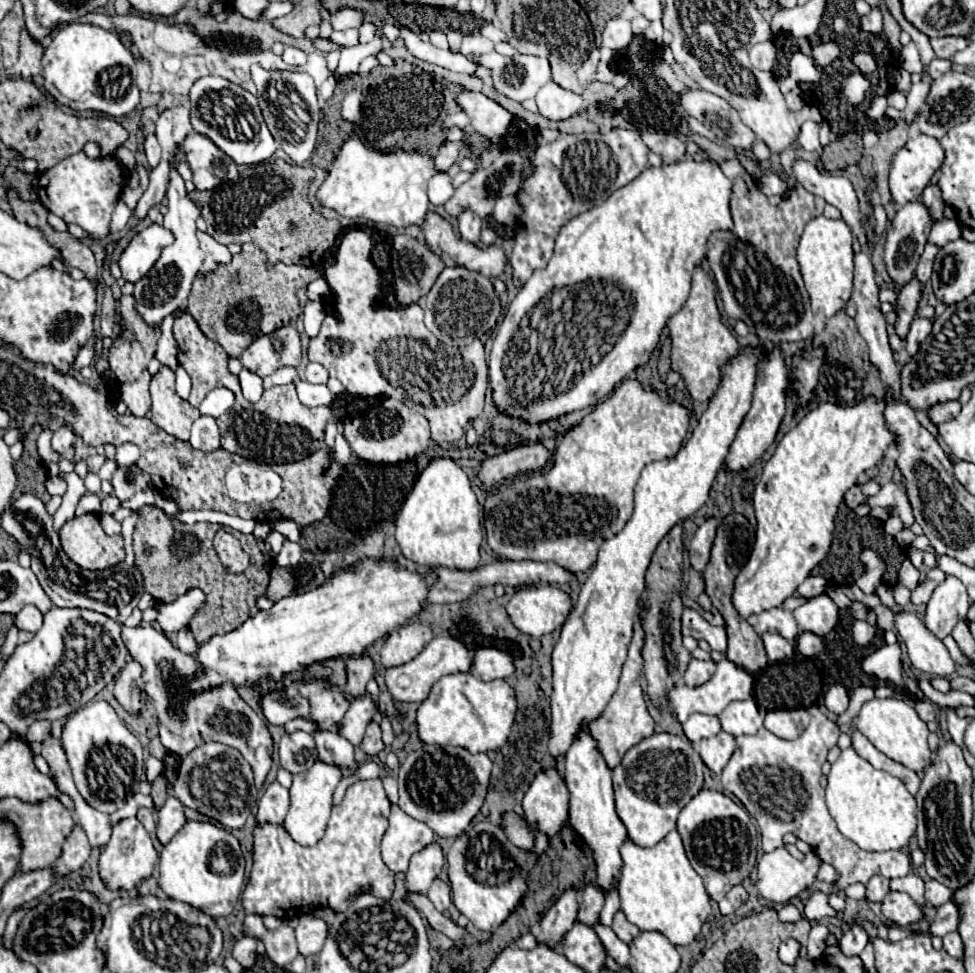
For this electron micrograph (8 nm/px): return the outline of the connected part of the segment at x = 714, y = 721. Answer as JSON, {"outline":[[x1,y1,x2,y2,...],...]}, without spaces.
{"outline":[[696,713,696,715,690,715,686,723,682,723,684,727,684,733,686,737,692,741,692,743,698,743,700,739,704,737,712,737,720,731,720,723,718,723,718,717,716,715,702,715,702,713]]}

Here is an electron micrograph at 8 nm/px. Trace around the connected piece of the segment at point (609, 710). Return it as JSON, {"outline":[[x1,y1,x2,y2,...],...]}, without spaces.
{"outline":[[640,611,636,617,636,623,634,623,634,637,628,647,628,657,622,667,620,685,618,685,616,693,612,695,610,703,606,705,606,711,598,719,594,719,594,723,590,723,592,737,598,741,598,747,610,769,614,769,620,763,622,755,632,745,636,745,638,741,642,741,654,733,654,719,648,713,644,691,640,685,642,683,642,643,644,643,644,631,642,631,642,611]]}

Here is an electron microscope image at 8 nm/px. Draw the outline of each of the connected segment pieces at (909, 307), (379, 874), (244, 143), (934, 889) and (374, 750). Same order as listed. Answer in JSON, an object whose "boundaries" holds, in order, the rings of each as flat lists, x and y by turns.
{"boundaries":[[[912,279,906,287,900,289,898,293,898,301,896,301,896,335,900,339,904,339,908,335,910,323,916,317,918,311,918,303,922,297,922,285,918,279]],[[380,779,358,781,348,787,340,805,332,807,326,835,316,847,306,849,290,839,282,825,254,827,254,865,250,881,242,891,242,907,246,913,274,915,278,919,294,919,316,907,330,905,336,913,346,911,350,895,360,887,372,887,372,893,390,899,394,893,394,871,380,857,380,839,388,827,390,801]],[[202,77,190,89,190,123,196,133,206,135,220,151,230,155,236,165,254,165,272,157,280,147,270,135,258,101,246,89,222,77]],[[934,879,926,881,926,899,930,907,940,907,942,903,950,901,950,897,952,897,952,891,948,887,942,887,942,883]],[[370,721,370,723,368,723,364,741,360,743,360,749,362,749,366,755,378,755,378,753,384,749,382,731,380,731,380,725,378,725,376,721]]]}

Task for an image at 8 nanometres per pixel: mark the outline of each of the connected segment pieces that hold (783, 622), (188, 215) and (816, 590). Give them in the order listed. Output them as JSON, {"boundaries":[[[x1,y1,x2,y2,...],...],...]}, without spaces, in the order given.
{"boundaries":[[[776,607,776,609,770,609,770,611,762,611,758,615,750,615,748,623,756,629,756,633,778,633,782,635,784,639,788,639,790,643,796,641,798,637,798,625,796,625,796,619,790,611,782,609,782,607]],[[180,151,174,157,172,163,172,171,170,171,170,187,168,187,168,213,164,215,164,227,168,231,172,231,174,235,174,243,170,247,162,249,160,259,156,261,156,265,148,271,148,275,144,275,136,285,134,285,134,299,136,299,136,311,142,317,142,321,148,327,158,327,162,323,162,319,166,315,172,315,180,305,186,303,186,297,190,295,192,283,204,263,204,253,198,247,198,239,196,239,196,219,200,217,200,209,188,199,186,189,184,189,184,179,178,175,176,171,176,163,182,161,184,153]],[[806,577,804,579,804,583,798,587,798,593,802,595,802,597,814,597,814,595,820,595,822,591,826,589,826,579,824,577]]]}

